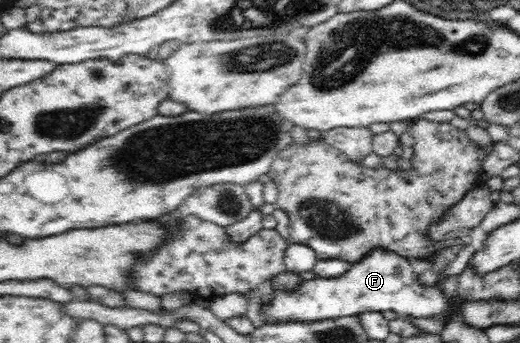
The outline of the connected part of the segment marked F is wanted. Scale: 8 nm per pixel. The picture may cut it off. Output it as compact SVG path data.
M373 247L361 260L352 264L351 270L343 276L321 278L301 282L295 292L277 292L270 305L260 306L267 324L277 319L295 320L338 319L358 315L365 311L394 310L401 316L427 318L437 315L452 315L451 306L447 303L440 288L423 288L417 282L415 271L407 257L403 257L383 247Z

